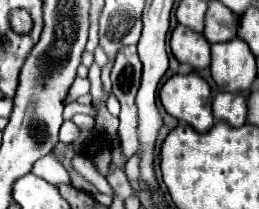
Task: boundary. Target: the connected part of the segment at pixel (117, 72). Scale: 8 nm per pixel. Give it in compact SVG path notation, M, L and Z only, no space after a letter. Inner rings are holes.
M125 46L119 50L113 70L111 70L111 80L113 80L113 94L121 102L121 114L119 114L119 142L125 160L129 160L135 154L135 92L139 90L139 76L141 76L141 64L139 64L139 54L137 46Z

